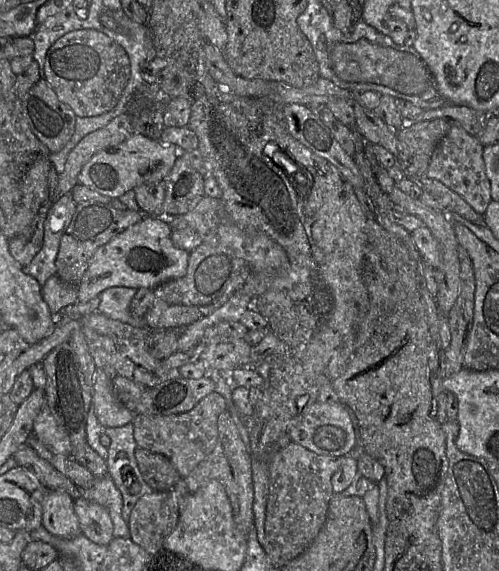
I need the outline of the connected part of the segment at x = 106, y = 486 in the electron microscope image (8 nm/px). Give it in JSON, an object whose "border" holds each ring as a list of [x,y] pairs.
{"border":[[[109,475],[95,478],[91,487],[81,490],[81,497],[105,507],[114,525],[115,538],[128,538],[128,522],[122,517],[123,498]]]}

